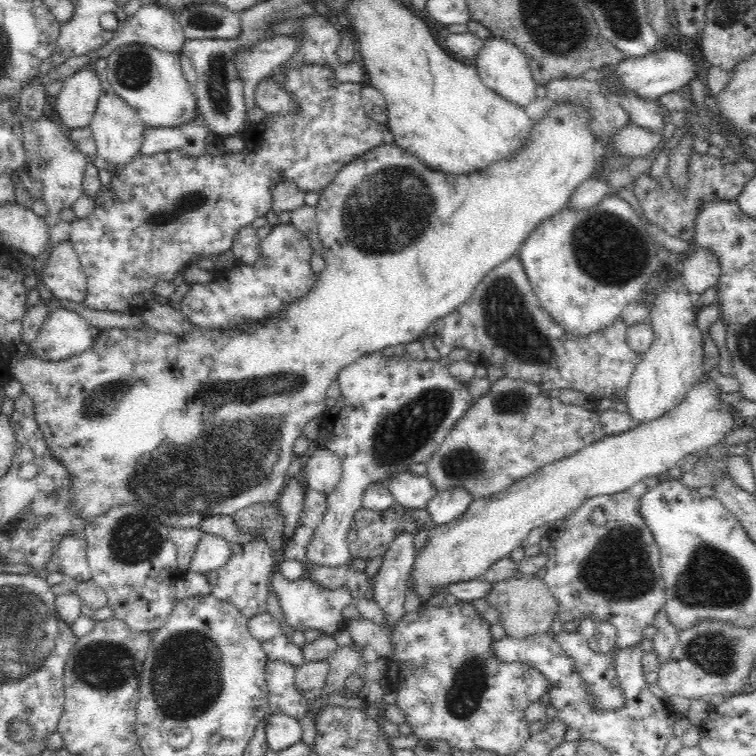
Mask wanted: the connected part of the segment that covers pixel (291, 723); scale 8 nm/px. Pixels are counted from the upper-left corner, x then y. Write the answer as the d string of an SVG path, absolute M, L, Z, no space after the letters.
M272 714L265 725L265 736L270 750L278 752L302 740L300 720L288 714Z

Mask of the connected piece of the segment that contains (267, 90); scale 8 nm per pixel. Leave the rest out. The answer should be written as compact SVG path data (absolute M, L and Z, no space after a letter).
M269 77L258 82L254 92L255 106L260 107L266 115L286 116L293 112L294 99Z

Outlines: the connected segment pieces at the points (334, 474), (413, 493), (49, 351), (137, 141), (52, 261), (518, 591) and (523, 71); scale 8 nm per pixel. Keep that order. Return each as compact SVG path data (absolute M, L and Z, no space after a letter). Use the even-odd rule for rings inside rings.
M316 448L302 466L302 476L308 487L324 492L326 496L336 490L341 472L341 460L327 448Z
M409 470L395 473L386 483L396 506L407 511L426 508L428 500L438 492L427 475L418 476Z
M58 304L52 308L46 320L44 320L38 337L31 344L31 348L38 358L42 360L56 362L66 360L71 356L88 351L98 339L99 329L88 324L77 312L60 308Z
M112 89L100 93L89 127L96 141L95 156L101 156L110 166L128 163L130 159L139 154L143 141L143 130L146 128L138 113Z
M70 240L53 248L47 261L41 277L54 298L83 304L87 295L87 277Z
M535 576L531 578L510 577L500 583L494 582L488 594L484 594L484 599L499 612L499 622L506 635L516 639L523 639L536 633L550 633L552 620L559 616L558 599L552 596L550 589L546 586L546 581Z
M491 36L484 39L484 46L475 59L480 80L496 94L524 108L535 101L537 82L532 76L526 55L515 44Z

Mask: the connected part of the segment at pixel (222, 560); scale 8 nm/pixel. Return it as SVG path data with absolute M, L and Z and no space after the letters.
M203 533L186 572L204 573L217 570L230 560L230 544L224 537Z

